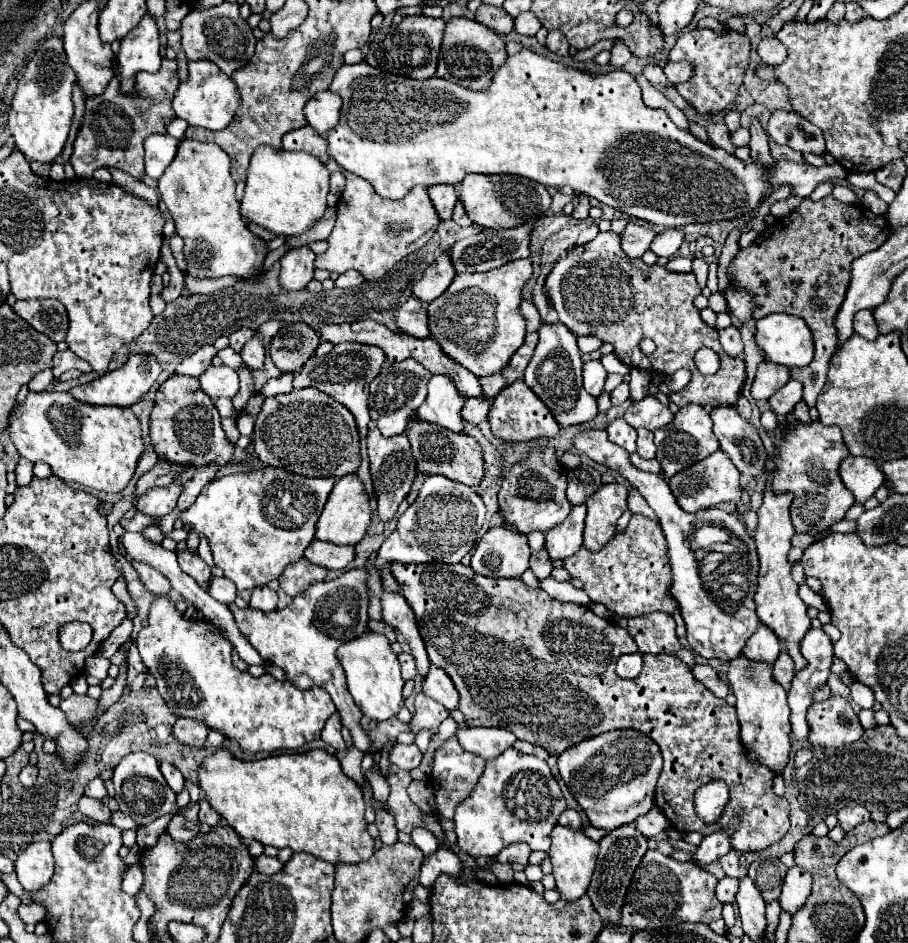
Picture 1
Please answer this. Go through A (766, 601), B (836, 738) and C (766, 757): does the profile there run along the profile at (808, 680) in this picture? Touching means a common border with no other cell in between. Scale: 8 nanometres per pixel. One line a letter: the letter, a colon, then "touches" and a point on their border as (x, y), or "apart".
A: touches (800, 650)
B: touches (808, 720)
C: touches (789, 713)

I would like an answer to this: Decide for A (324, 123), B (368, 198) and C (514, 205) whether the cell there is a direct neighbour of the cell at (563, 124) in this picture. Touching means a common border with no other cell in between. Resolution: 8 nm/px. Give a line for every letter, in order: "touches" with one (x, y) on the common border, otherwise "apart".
A: touches (339, 111)
B: touches (376, 191)
C: touches (503, 173)

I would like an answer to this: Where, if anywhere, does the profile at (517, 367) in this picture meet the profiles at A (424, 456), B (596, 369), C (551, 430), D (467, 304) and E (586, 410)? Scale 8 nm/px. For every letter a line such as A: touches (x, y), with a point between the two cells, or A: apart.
A: apart
B: apart
C: touches (515, 381)
D: touches (513, 353)
E: touches (532, 355)

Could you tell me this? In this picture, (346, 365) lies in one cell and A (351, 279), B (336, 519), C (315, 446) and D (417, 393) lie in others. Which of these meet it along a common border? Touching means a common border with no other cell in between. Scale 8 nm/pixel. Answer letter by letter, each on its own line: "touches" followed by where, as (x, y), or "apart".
A: apart
B: apart
C: touches (336, 401)
D: touches (367, 399)

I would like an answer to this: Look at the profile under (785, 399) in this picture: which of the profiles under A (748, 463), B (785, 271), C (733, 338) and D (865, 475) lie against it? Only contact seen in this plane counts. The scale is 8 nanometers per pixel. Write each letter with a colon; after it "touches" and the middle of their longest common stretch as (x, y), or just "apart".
A: apart
B: touches (800, 383)
C: apart
D: apart

